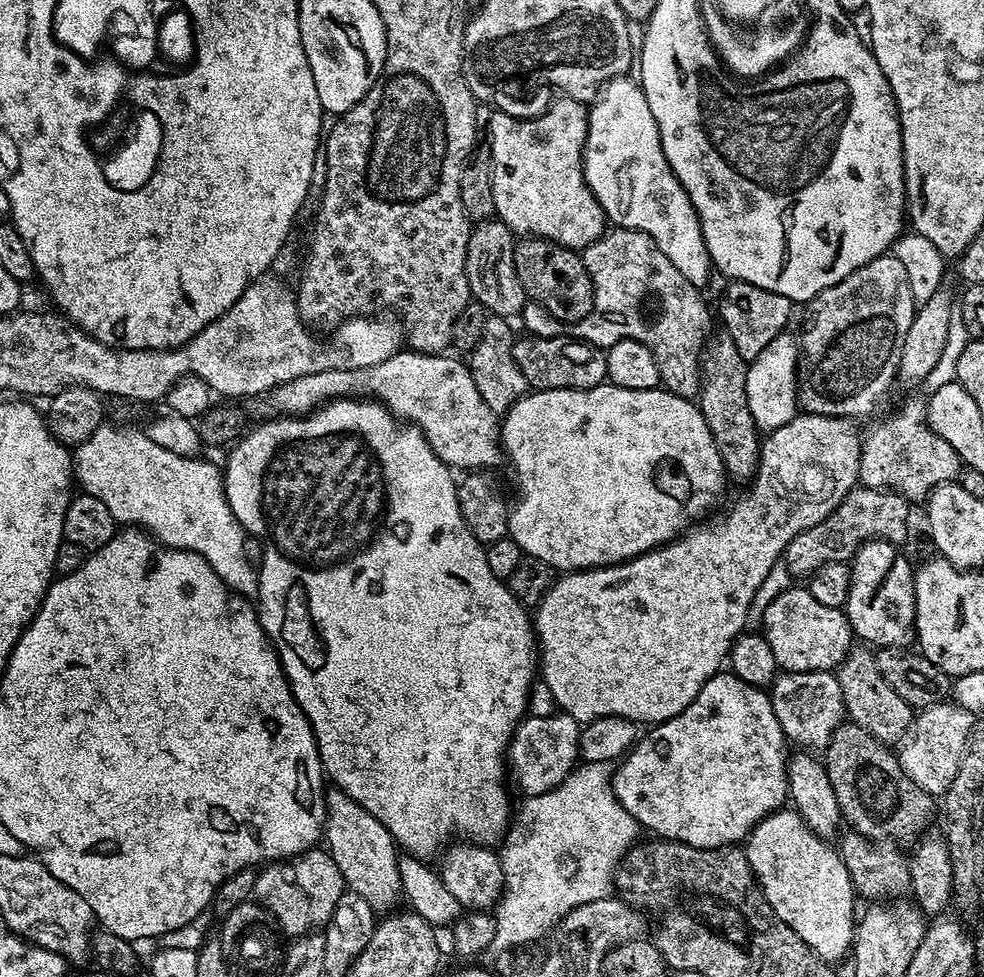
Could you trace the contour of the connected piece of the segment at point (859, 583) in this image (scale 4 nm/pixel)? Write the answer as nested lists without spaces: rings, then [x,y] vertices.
[[[871,540],[863,544],[850,561],[852,581],[846,605],[848,625],[859,639],[860,636],[864,639],[861,641],[877,649],[904,650],[916,639],[914,564],[900,551],[888,540]]]

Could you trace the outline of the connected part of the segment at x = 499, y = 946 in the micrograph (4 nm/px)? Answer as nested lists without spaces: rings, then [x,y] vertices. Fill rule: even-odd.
[[[606,762],[581,763],[557,788],[521,801],[498,848],[504,892],[494,908],[497,934],[491,947],[493,953],[516,948],[519,944],[538,939],[540,935],[543,937],[546,930],[555,928],[561,918],[570,914],[570,910],[586,906],[586,902],[609,899],[614,892],[616,869],[637,843],[636,835],[642,832],[640,825],[616,797],[614,768]]]

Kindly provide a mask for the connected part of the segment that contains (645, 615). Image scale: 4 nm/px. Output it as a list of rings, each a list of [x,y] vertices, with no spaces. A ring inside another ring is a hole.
[[[797,414],[792,421],[786,422],[784,426],[778,426],[763,437],[760,445],[760,464],[756,468],[756,474],[747,485],[748,492],[742,493],[733,502],[728,517],[720,516],[706,524],[697,523],[689,527],[683,536],[676,537],[672,543],[664,545],[663,548],[654,548],[651,552],[644,552],[641,556],[626,560],[622,564],[609,564],[606,568],[573,570],[561,575],[546,594],[546,598],[542,598],[542,602],[534,609],[534,631],[538,641],[538,672],[542,677],[542,683],[550,686],[550,694],[554,694],[557,709],[565,716],[573,716],[582,726],[603,716],[621,716],[640,726],[655,726],[682,714],[682,710],[686,710],[686,706],[694,702],[704,683],[725,667],[736,637],[745,631],[744,623],[752,616],[754,594],[758,586],[766,582],[766,574],[770,574],[772,567],[783,557],[785,546],[795,536],[802,534],[802,530],[822,522],[822,518],[831,514],[846,498],[846,494],[857,487],[860,479],[862,436],[859,431],[856,433],[856,428],[852,424],[855,423],[851,419],[842,416]]]

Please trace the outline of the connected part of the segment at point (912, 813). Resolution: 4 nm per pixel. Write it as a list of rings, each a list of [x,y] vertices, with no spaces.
[[[845,722],[838,726],[838,730],[834,730],[827,748],[823,749],[822,759],[824,769],[828,771],[828,777],[834,786],[834,794],[838,797],[838,806],[843,823],[851,831],[862,834],[868,840],[874,840],[874,834],[872,834],[874,832],[874,822],[868,820],[866,816],[862,816],[862,810],[858,814],[858,790],[862,790],[864,782],[876,782],[876,774],[874,774],[874,780],[872,780],[872,772],[878,772],[882,768],[888,776],[892,776],[896,780],[898,794],[900,794],[900,800],[902,800],[900,810],[894,818],[896,820],[894,824],[900,826],[902,834],[906,834],[915,841],[933,827],[931,824],[934,797],[926,790],[922,790],[922,786],[910,782],[910,778],[906,778],[906,774],[902,770],[899,759],[893,753],[891,756],[888,752],[891,751],[870,734],[866,734],[866,730],[862,730],[862,726]]]

